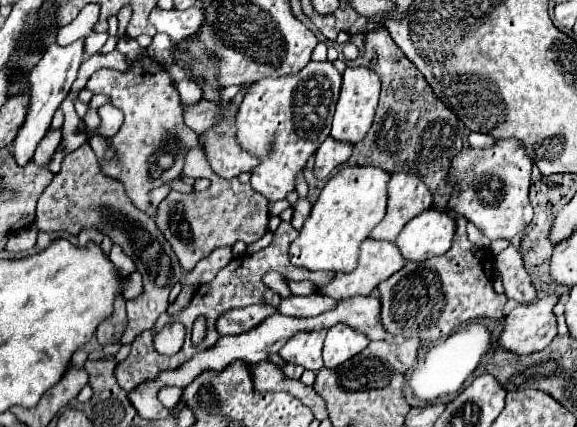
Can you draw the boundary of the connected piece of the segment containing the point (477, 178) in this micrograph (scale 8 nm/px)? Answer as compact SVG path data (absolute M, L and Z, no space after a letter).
M516 138L498 140L496 146L484 150L470 148L452 160L450 182L454 184L454 192L448 200L448 208L476 224L490 240L510 240L530 224L534 214L528 200L530 168L532 160L528 160L524 144Z

